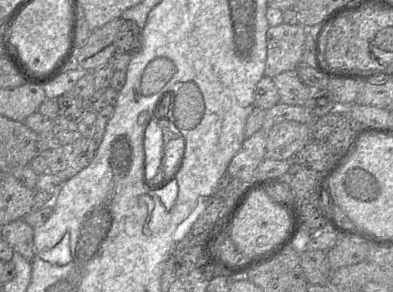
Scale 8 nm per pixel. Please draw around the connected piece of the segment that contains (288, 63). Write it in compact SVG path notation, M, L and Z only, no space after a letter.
M299 23L270 26L266 33L267 55L264 76L273 78L295 70L301 63L308 29Z

